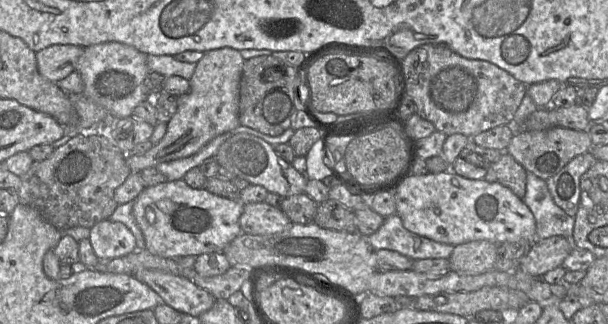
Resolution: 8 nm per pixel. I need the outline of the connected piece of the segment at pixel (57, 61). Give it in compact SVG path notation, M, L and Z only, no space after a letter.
M56 44L35 52L38 72L48 81L57 83L75 70L84 49L76 45Z

